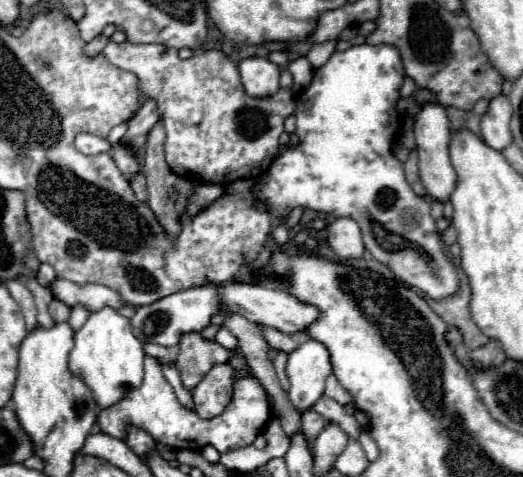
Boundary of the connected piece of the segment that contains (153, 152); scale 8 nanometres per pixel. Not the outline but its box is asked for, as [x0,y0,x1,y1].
[144,122,190,238]

